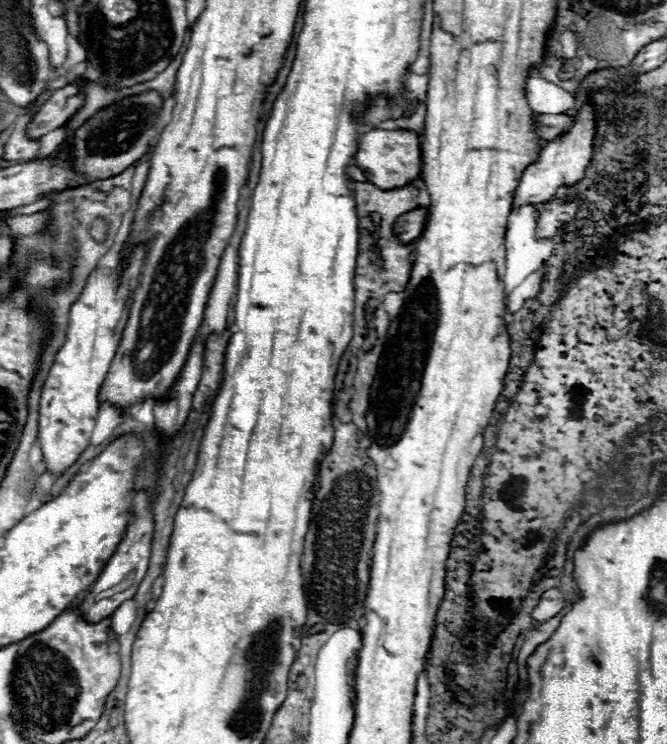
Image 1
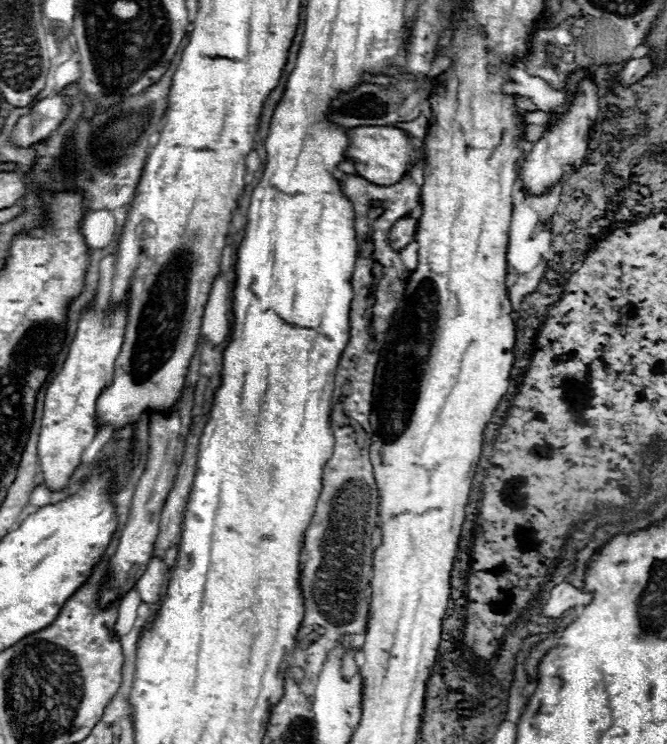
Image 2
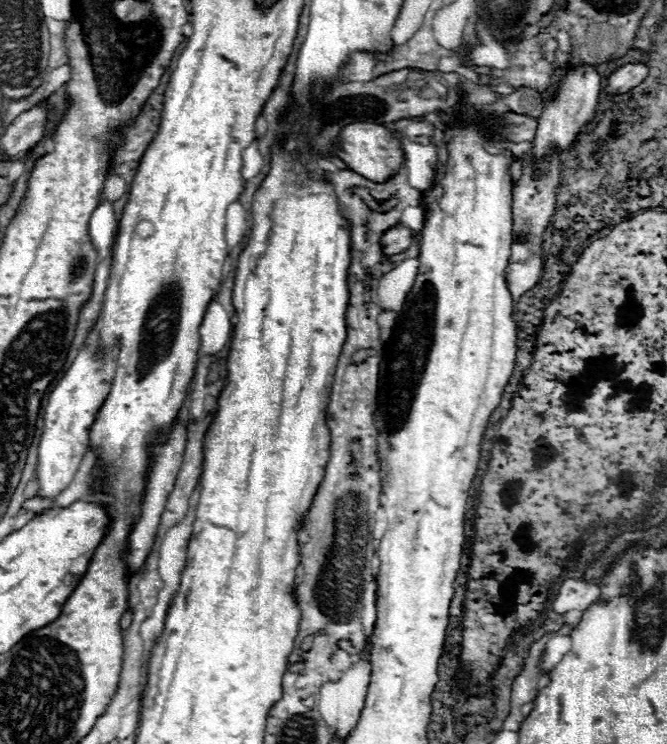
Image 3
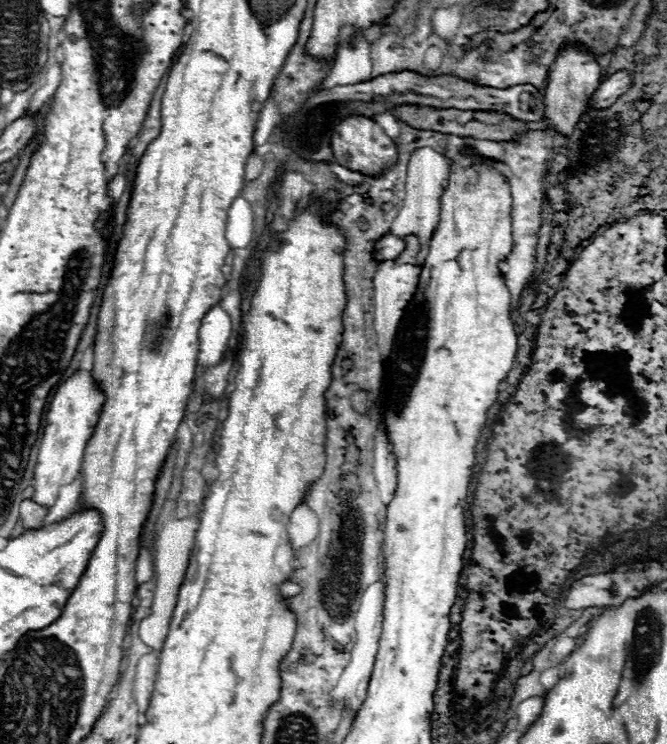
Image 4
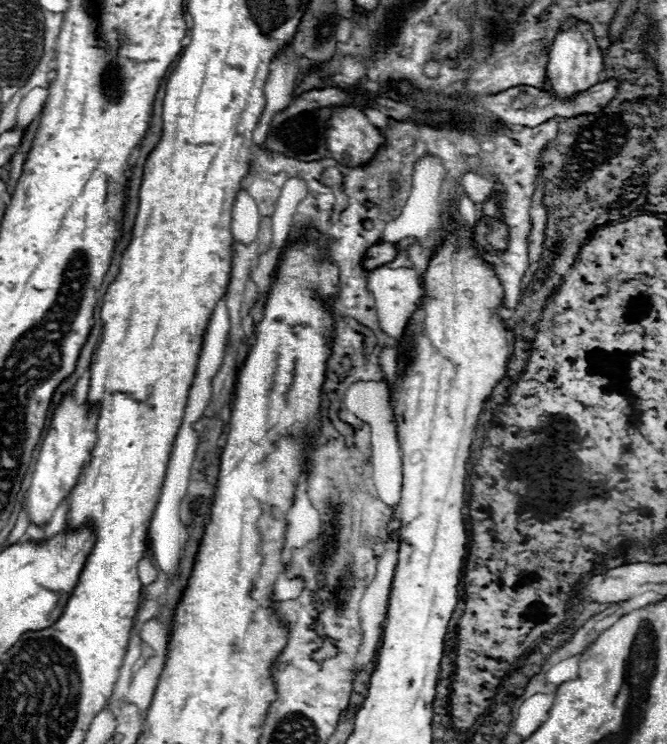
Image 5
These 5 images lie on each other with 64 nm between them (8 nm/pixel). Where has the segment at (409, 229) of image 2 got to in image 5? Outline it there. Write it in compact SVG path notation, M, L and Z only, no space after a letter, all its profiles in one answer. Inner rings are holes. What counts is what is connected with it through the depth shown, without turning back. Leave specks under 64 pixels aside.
M376 242L374 246L368 248L366 252L366 260L364 260L364 268L372 270L378 268L386 262L392 262L398 256L398 246L396 244L388 244L388 242Z

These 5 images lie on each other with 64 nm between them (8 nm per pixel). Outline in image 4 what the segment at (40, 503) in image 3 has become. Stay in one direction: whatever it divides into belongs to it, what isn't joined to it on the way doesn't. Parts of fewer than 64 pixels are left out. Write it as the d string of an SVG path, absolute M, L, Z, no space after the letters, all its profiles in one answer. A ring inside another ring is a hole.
M24 500L20 504L20 518L24 520L24 526L26 528L38 528L38 526L42 526L44 524L42 518L44 518L46 512L48 510L44 506L36 504L34 500Z

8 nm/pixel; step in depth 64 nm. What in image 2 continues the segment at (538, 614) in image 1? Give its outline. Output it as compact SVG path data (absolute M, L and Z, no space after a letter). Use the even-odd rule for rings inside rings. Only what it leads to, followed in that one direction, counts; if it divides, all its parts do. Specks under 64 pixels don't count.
M562 582L558 586L552 588L550 592L550 598L546 602L546 606L540 610L542 616L548 616L548 618L558 618L562 616L568 608L576 608L576 606L584 606L592 600L592 594L584 592L584 590L578 590L574 586L570 586L568 582Z

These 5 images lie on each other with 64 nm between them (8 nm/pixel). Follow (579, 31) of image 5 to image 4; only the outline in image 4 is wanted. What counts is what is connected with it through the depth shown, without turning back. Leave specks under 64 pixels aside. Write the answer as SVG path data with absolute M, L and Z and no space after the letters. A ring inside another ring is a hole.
M574 48L562 50L556 56L554 66L550 68L550 74L548 74L548 86L546 86L546 92L544 92L546 110L544 110L544 118L540 120L538 128L554 130L556 134L562 134L566 138L572 136L574 126L590 110L588 102L600 86L600 72L602 70L600 70L598 62L592 54L582 52L582 50L574 50Z

